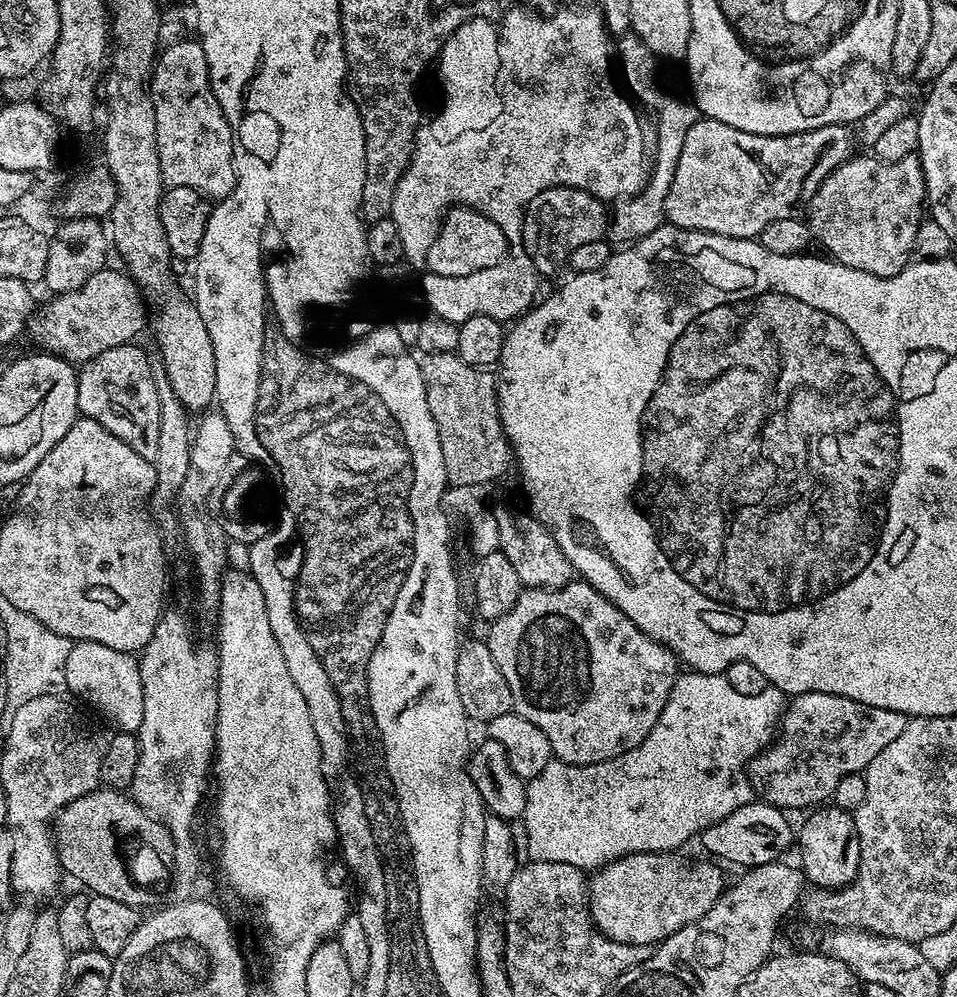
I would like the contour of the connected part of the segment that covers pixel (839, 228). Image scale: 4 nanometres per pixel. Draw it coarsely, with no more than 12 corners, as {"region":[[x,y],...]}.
{"region":[[919,155],[838,165],[807,201],[842,266],[898,275],[926,220]]}

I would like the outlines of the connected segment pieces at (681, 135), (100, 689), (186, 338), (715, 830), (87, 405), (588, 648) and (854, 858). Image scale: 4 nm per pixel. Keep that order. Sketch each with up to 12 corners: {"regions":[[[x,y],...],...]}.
{"regions":[[[619,37],[633,92],[656,115],[648,180],[615,201],[611,239],[624,246],[665,223],[686,130],[701,119],[668,92],[661,57]],[[75,641],[70,693],[126,732],[142,724],[145,699],[133,653]],[[195,303],[164,304],[150,332],[190,410],[216,398],[214,346]],[[772,804],[738,806],[701,832],[740,870],[781,859],[794,824]],[[139,343],[78,372],[81,417],[158,458],[157,373]],[[576,578],[491,621],[516,713],[601,764],[682,668]],[[809,811],[799,867],[816,888],[844,888],[860,865],[855,815]]]}

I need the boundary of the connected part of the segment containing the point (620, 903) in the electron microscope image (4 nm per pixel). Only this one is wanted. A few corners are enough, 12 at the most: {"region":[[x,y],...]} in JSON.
{"region":[[639,852],[595,869],[588,909],[655,946],[724,893],[719,863]]}

